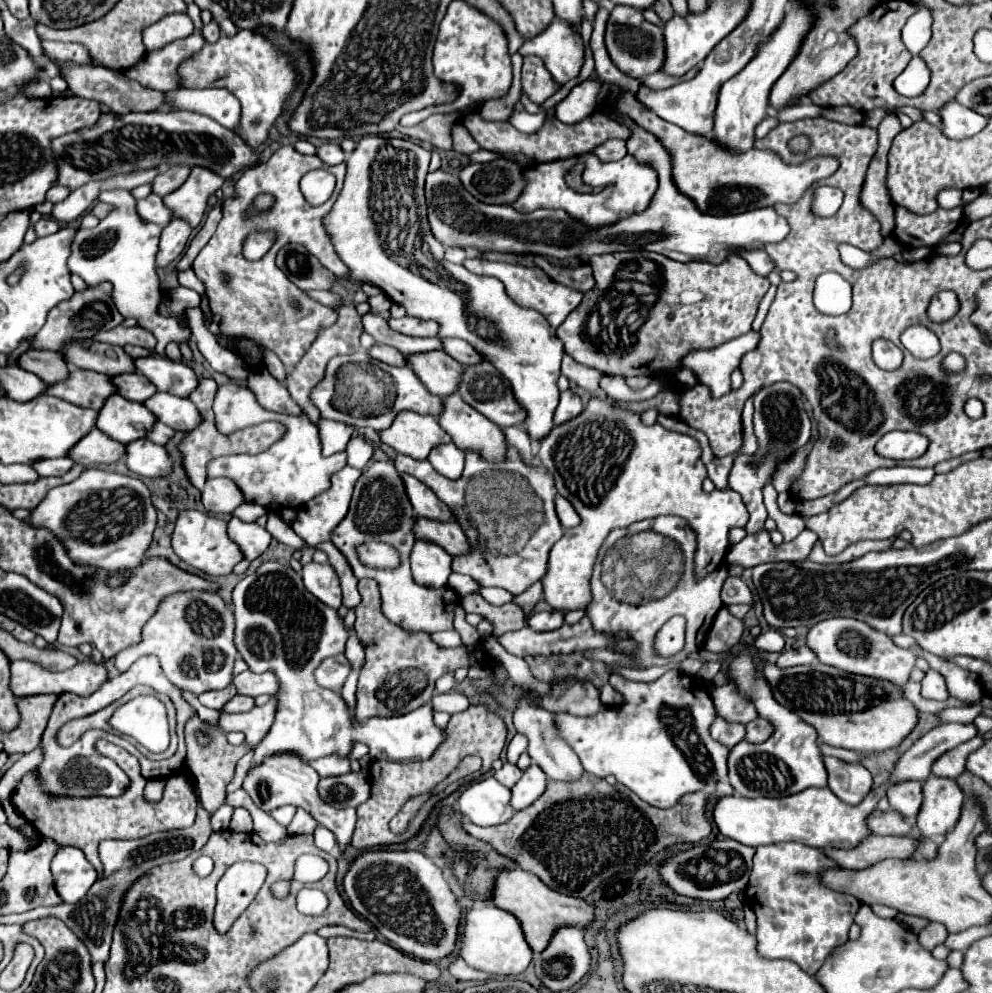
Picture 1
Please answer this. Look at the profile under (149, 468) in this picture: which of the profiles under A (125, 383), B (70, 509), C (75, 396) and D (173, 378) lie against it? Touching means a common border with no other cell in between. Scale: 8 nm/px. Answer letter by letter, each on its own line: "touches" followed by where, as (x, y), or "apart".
A: apart
B: touches (134, 474)
C: apart
D: apart

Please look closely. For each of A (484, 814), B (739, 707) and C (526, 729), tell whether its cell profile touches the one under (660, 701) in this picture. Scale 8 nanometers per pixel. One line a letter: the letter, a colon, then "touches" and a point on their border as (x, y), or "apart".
A: apart
B: touches (712, 701)
C: touches (568, 744)

